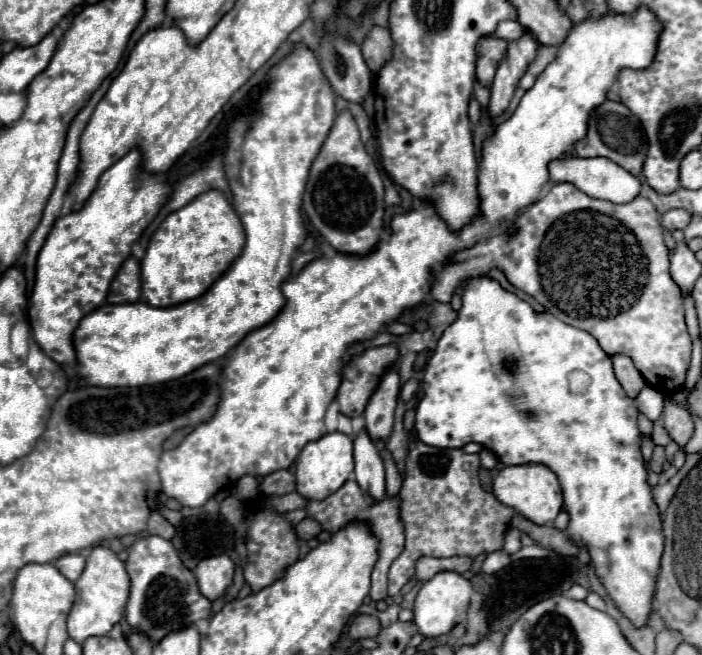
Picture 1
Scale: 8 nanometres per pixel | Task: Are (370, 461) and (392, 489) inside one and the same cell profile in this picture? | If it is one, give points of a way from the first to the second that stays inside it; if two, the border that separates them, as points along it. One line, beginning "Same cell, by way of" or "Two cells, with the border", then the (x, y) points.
Two cells, with the border (376, 442), (376, 447), (380, 452), (382, 460), (384, 460), (387, 498)

